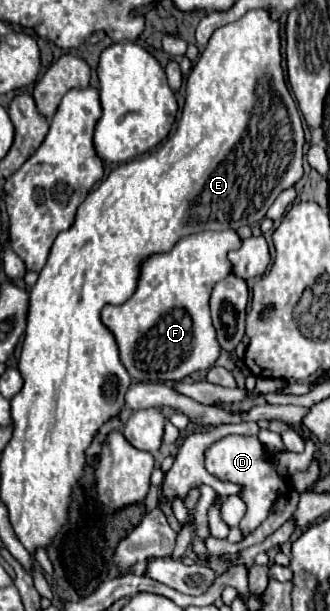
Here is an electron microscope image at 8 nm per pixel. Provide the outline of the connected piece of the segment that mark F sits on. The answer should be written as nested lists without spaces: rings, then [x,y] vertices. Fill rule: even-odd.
[[[233,229],[185,237],[169,253],[149,257],[141,265],[141,277],[129,301],[103,307],[101,321],[113,333],[131,379],[181,381],[199,369],[213,367],[221,349],[209,317],[209,295],[213,285],[231,273],[227,253],[239,245],[241,239]]]

